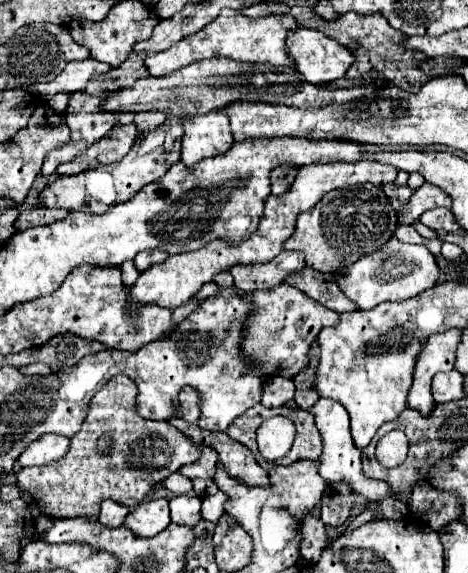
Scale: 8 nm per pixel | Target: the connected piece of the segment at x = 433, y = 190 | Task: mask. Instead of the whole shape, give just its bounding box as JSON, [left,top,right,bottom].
[399,182,451,224]

